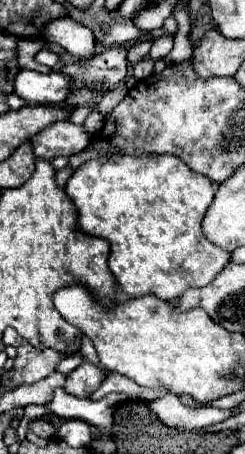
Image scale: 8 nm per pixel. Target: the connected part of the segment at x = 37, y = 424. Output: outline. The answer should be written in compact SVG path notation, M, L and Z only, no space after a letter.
M40 418L30 420L30 428L32 428L38 436L42 436L42 438L54 438L54 436L56 436L56 428L54 428L50 422L40 420Z

